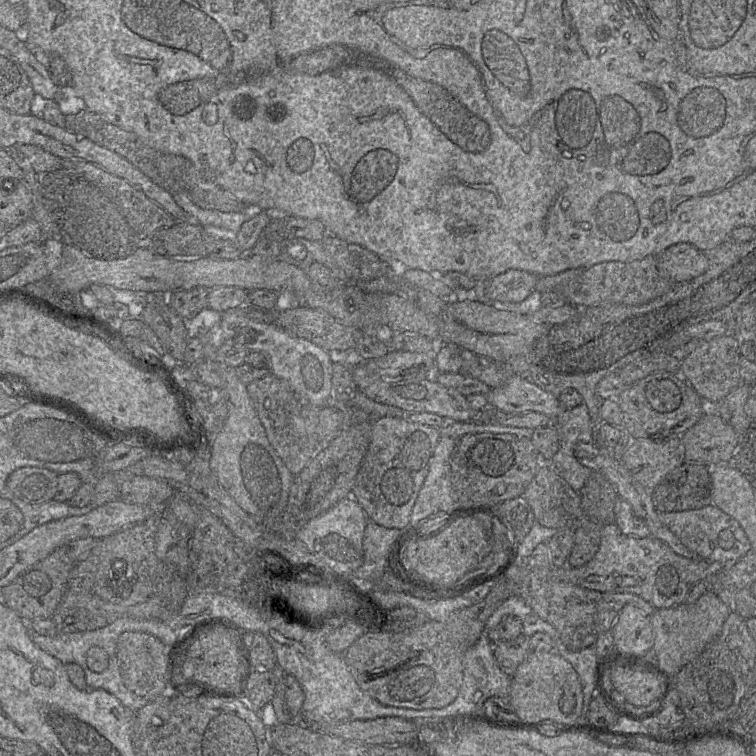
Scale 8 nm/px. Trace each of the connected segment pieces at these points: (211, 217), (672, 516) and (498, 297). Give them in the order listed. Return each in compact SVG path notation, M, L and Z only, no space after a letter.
M175 193L172 195L176 203L191 216L193 221L202 226L211 225L238 232L242 224L250 219L242 211L221 212L203 209L194 204L186 193Z
M714 505L695 510L658 512L658 516L686 548L698 558L710 563L731 566L751 549L750 542L739 523Z
M510 269L490 280L476 280L471 296L481 302L520 303L536 292L539 278L526 271Z

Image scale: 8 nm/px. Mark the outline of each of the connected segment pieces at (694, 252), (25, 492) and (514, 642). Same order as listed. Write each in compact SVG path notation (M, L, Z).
M685 242L668 247L656 258L659 274L673 283L691 280L708 268L705 253Z
M22 467L7 479L7 489L27 504L51 501L56 493L58 474L39 467Z
M524 634L514 639L498 641L493 654L500 669L509 676L513 676L517 667L531 652L530 637Z

